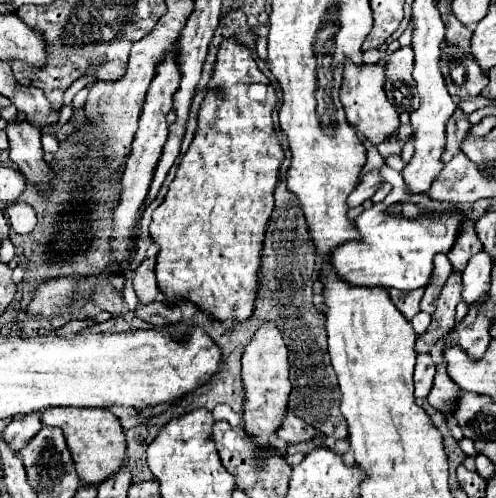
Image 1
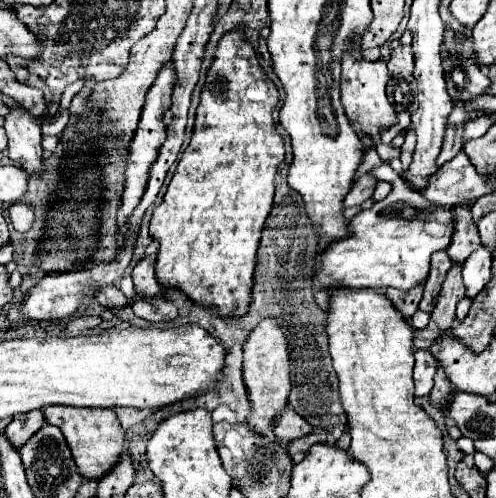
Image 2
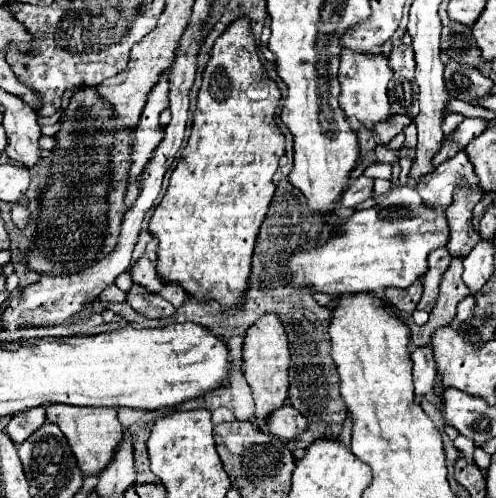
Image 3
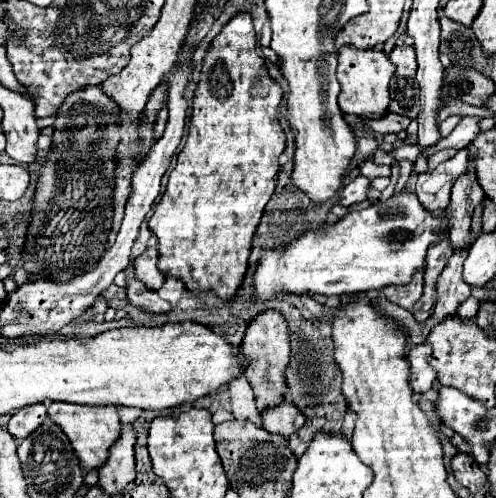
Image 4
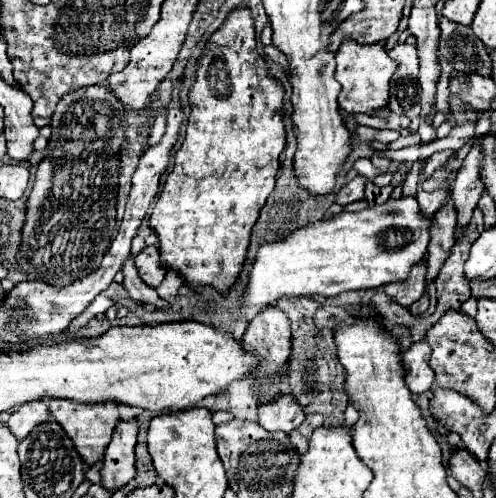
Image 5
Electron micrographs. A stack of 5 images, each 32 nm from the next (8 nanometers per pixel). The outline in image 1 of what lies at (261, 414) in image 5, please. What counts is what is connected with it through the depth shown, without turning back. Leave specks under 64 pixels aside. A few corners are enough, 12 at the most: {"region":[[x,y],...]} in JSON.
{"region":[[290,410],[276,432],[288,444],[314,440],[320,432]]}

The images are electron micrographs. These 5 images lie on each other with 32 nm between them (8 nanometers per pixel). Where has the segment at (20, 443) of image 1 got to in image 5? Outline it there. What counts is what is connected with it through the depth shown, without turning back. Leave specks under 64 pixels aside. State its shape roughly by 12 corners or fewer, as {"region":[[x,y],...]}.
{"region":[[46,400],[22,404],[8,428],[18,440],[48,422]]}

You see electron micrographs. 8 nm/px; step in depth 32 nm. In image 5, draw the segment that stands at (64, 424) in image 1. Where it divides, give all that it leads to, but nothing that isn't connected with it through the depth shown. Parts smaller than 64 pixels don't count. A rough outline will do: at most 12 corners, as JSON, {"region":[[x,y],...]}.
{"region":[[48,400],[86,466],[104,458],[116,404]]}

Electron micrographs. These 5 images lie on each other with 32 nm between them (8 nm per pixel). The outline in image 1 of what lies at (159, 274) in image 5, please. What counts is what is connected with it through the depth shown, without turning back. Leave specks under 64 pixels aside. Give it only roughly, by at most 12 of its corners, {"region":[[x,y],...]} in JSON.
{"region":[[156,258],[134,272],[134,290],[142,304],[162,298],[154,276]]}

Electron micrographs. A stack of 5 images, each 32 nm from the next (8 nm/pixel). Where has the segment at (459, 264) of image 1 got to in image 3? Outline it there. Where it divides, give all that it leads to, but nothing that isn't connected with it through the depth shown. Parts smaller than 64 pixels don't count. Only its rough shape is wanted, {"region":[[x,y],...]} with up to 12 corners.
{"region":[[456,192],[448,206],[450,256],[468,256],[480,234],[472,226],[478,192]]}

